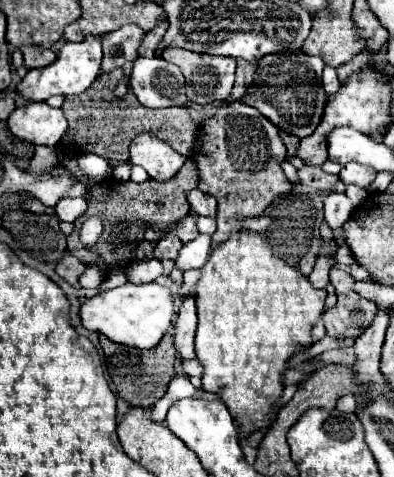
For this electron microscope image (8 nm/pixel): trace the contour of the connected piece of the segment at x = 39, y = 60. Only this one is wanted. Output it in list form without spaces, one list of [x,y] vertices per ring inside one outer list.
[[[27,46],[21,52],[25,56],[25,66],[29,70],[33,70],[33,68],[45,68],[45,66],[53,64],[55,58],[57,58],[57,54],[53,50],[47,50],[47,48],[41,48],[41,46]]]

